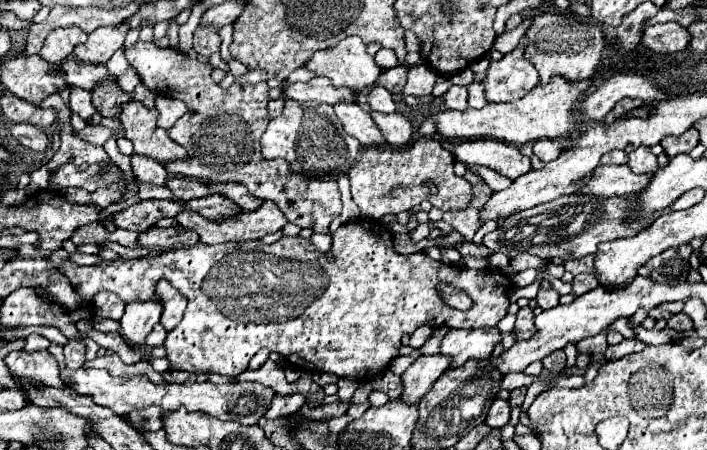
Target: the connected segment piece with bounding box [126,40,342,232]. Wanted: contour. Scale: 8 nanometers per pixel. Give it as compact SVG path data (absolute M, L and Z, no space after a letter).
M138 40L132 48L126 48L126 58L148 90L178 98L188 108L188 112L168 130L170 138L188 152L184 160L164 164L170 176L182 174L214 184L240 182L248 186L256 198L276 202L288 222L312 228L314 232L328 232L330 222L340 216L342 210L336 180L306 178L304 174L294 172L286 160L266 160L260 154L260 136L270 122L270 98L264 70L248 70L244 76L236 78L230 88L222 88L210 76L214 66L208 62L202 64L178 50L160 48L154 42Z

